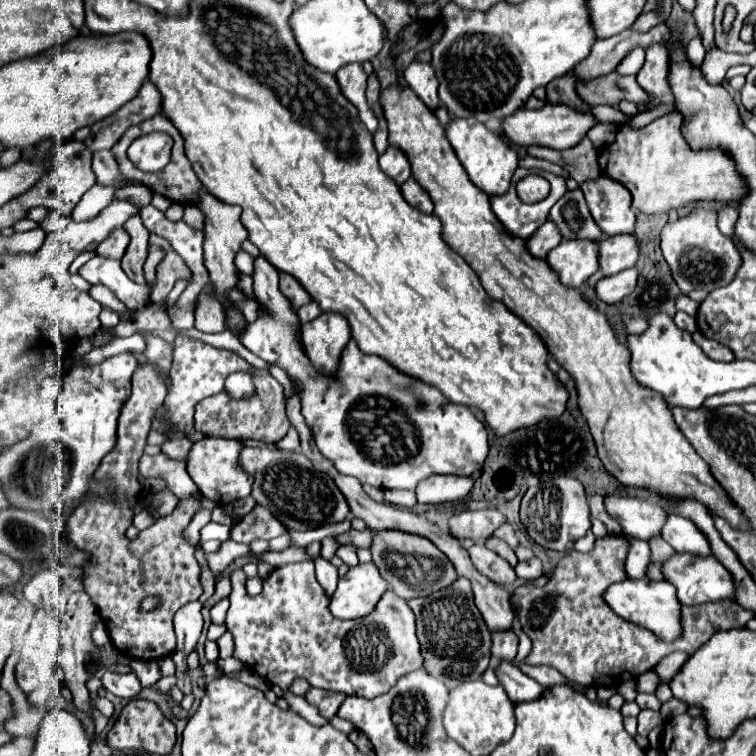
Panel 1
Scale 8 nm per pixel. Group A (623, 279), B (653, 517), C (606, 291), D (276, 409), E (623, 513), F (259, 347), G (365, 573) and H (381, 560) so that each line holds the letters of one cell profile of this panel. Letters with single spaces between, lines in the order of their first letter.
A C
B E
D
F
G
H

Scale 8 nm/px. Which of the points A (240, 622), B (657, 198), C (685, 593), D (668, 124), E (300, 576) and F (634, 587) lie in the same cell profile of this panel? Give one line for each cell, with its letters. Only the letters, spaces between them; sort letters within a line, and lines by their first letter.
A E
B D
C
F

